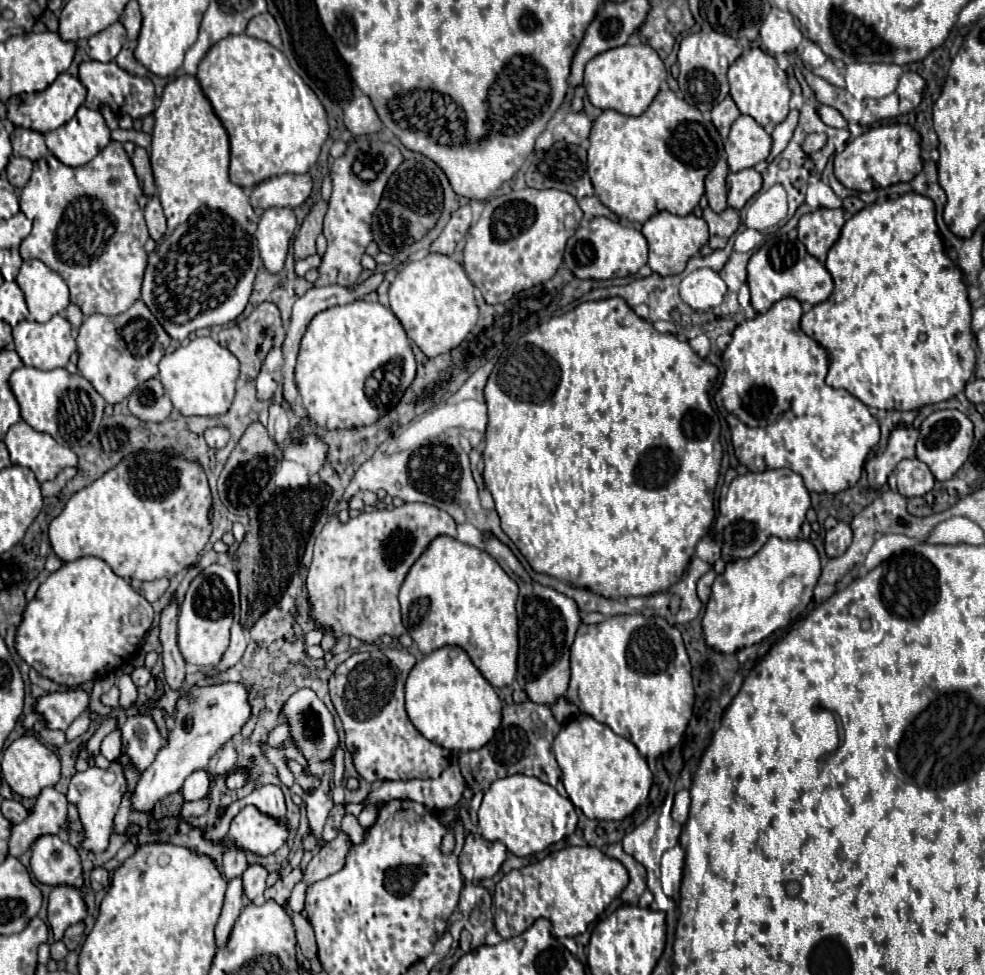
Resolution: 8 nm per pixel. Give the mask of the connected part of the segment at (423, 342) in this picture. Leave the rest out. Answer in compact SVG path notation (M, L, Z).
M428 253L424 259L404 263L388 289L388 297L392 313L426 357L452 351L466 339L478 321L474 285L466 277L462 265L448 255Z

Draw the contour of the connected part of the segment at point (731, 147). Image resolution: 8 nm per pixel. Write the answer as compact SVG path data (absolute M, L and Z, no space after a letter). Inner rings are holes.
M740 115L732 125L724 147L728 153L730 171L742 171L768 159L772 137L752 117Z

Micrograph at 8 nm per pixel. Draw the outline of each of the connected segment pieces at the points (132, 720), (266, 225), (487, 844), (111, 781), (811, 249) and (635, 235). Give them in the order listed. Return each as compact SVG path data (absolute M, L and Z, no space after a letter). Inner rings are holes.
M132 715L122 729L122 751L130 755L134 765L144 771L152 765L158 749L162 747L162 735L158 733L150 715Z
M266 209L260 217L256 239L258 239L258 251L264 261L264 267L270 273L280 273L288 255L290 237L296 229L296 215L292 209Z
M478 833L466 835L464 849L459 855L459 867L466 881L490 879L506 861L506 845L500 841L486 841Z
M112 761L110 767L98 769L98 767L88 767L82 773L76 773L68 785L68 793L66 799L68 803L76 805L78 813L80 813L80 823L82 823L82 849L92 851L92 853L102 853L108 849L108 841L110 841L110 833L112 833L112 825L114 825L114 815L116 809L122 801L122 795L126 791L126 779L122 773L122 767L118 761Z
M816 209L806 213L798 221L798 239L804 243L808 253L824 263L828 249L840 237L844 225L844 209Z
M596 217L588 227L576 229L568 239L564 253L566 267L580 279L612 279L636 275L642 265L648 263L648 243L642 231L634 227L624 227L606 217Z

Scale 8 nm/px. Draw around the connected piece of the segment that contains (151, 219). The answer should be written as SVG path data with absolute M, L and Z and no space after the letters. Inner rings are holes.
M156 193L150 197L150 201L146 205L146 223L150 229L150 237L154 241L158 241L166 233L166 217L164 217L164 211L160 207Z

